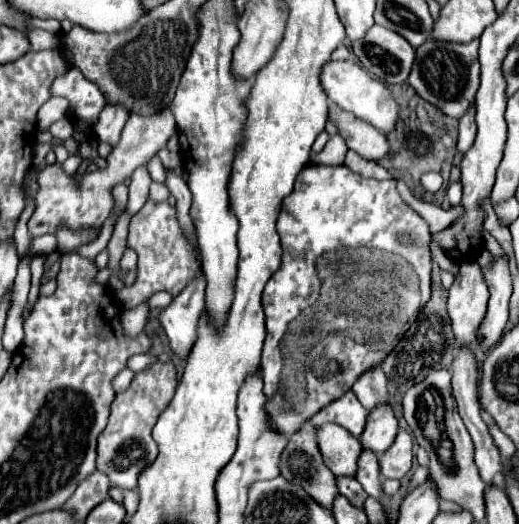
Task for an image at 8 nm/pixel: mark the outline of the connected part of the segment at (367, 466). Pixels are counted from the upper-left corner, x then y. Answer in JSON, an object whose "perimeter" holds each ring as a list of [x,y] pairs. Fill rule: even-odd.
{"perimeter":[[[362,452],[362,460],[358,460],[358,482],[372,498],[382,496],[382,474],[378,466],[378,458],[372,452]]]}

